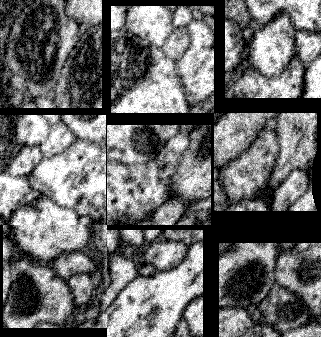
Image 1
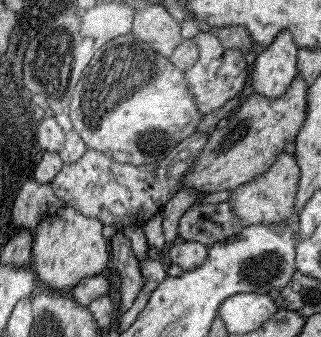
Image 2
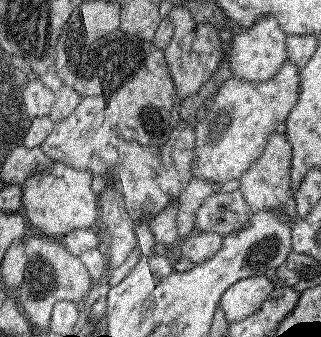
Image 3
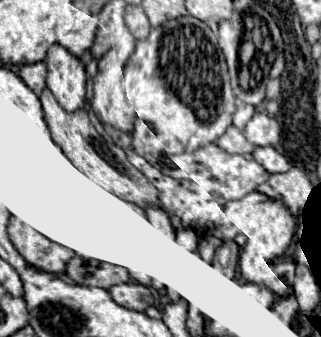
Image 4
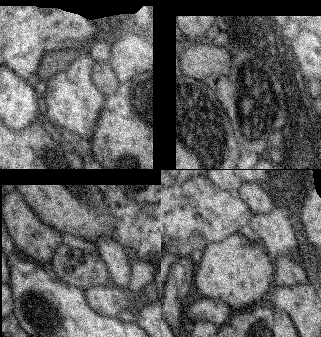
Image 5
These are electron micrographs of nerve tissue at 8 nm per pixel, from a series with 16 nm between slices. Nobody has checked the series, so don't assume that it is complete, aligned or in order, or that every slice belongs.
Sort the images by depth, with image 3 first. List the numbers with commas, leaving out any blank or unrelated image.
3, 2, 1, 5, 4

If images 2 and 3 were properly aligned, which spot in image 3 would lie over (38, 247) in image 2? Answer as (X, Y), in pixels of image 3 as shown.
(28, 197)

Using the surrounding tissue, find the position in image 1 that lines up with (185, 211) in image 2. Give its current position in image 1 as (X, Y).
(179, 218)

